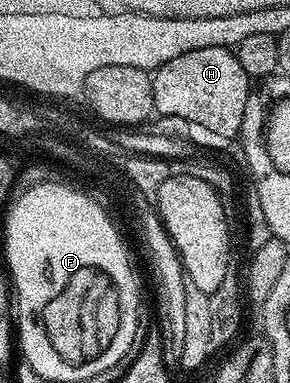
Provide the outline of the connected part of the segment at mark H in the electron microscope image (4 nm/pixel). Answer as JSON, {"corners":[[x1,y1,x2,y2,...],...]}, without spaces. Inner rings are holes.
{"corners":[[201,47,199,51,185,51,185,55,177,55,177,59,169,59,169,63,160,65,154,70,151,82,156,114,185,119,192,127,199,128,200,125,201,128,223,137,222,139,239,137,239,128,245,119,245,103,249,99,253,85,245,67,241,67,231,49]]}

